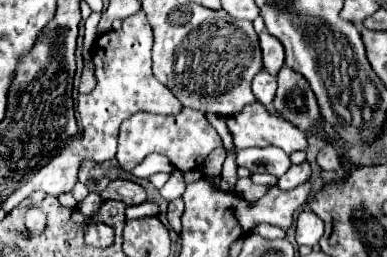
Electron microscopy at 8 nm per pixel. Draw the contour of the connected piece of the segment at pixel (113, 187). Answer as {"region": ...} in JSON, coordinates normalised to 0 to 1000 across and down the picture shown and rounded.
{"region":[[[287,700],[276,739],[261,747],[266,778],[307,778],[323,794],[364,794],[380,778],[380,747],[370,724],[339,708],[339,700]]]}

